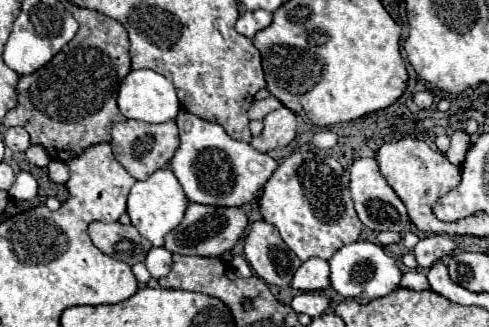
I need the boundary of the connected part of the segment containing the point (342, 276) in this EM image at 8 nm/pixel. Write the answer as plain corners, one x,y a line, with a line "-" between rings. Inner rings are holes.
367,240
341,246
329,260
329,266
331,266
329,282
333,290
343,298
357,298
363,302
375,300
399,288
399,282
401,282
401,270
397,268
395,260
387,256
379,244
373,244

